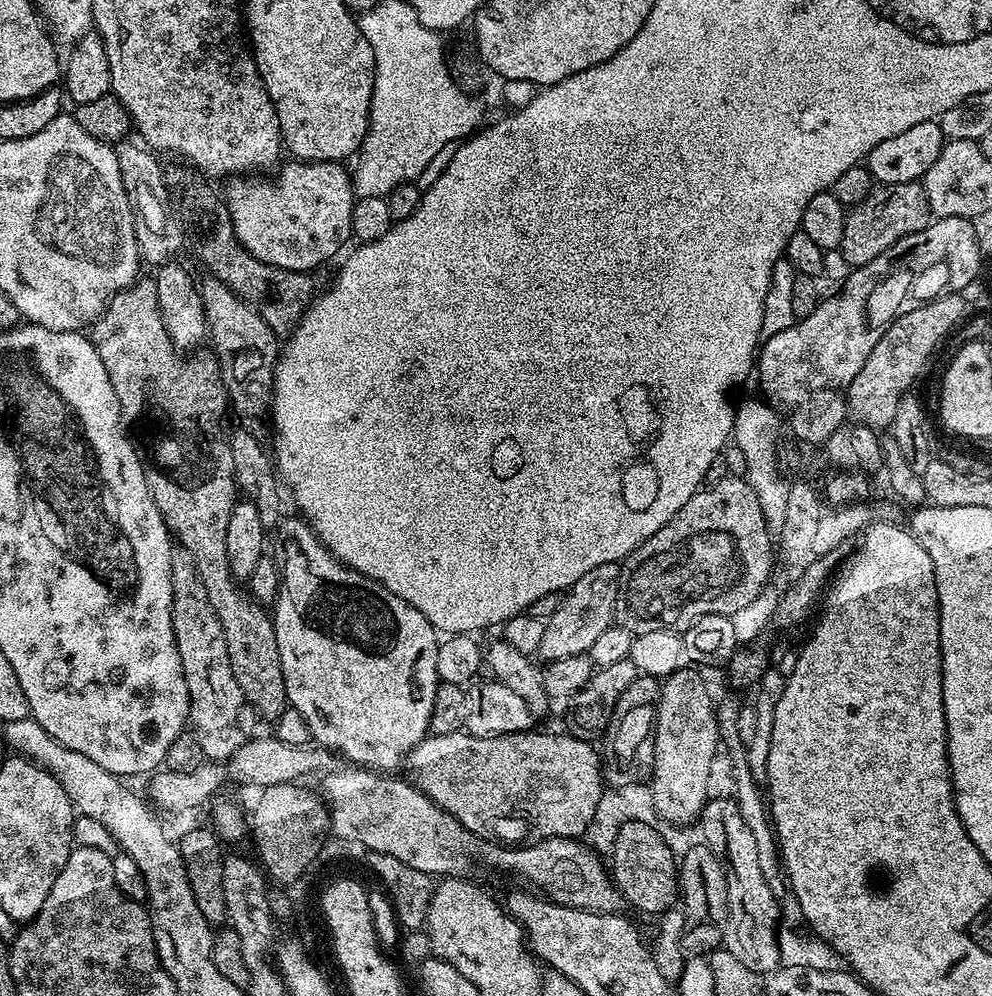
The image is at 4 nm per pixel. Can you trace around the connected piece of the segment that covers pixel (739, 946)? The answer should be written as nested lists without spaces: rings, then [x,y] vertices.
[[[713,795],[700,811],[698,825],[703,843],[722,862],[726,874],[728,891],[728,925],[723,947],[728,949],[742,966],[761,974],[771,974],[781,967],[780,951],[776,933],[780,927],[782,904],[776,895],[777,889],[770,886],[766,874],[758,866],[758,849],[754,843],[754,833],[746,826],[742,810],[731,795]]]

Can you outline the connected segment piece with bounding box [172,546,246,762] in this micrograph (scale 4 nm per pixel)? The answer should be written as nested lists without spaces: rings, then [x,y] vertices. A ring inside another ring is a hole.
[[[179,546],[172,549],[172,625],[174,642],[182,658],[186,690],[190,694],[190,731],[202,745],[205,761],[227,762],[246,739],[246,733],[240,729],[240,711],[246,708],[246,701],[230,666],[222,622],[214,606],[210,606],[210,598],[196,572],[194,558]]]

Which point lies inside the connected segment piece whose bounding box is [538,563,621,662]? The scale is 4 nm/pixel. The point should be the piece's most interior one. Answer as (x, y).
(588, 609)

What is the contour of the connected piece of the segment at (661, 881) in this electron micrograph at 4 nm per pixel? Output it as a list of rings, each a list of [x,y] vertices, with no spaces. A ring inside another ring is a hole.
[[[628,820],[617,830],[612,840],[610,875],[621,897],[640,912],[661,914],[677,903],[680,891],[677,853],[672,853],[663,834],[644,820]]]

